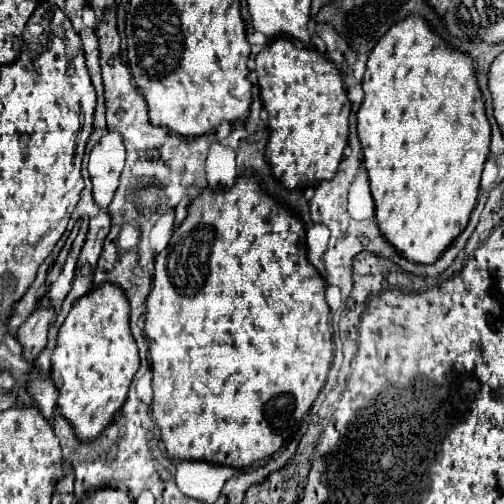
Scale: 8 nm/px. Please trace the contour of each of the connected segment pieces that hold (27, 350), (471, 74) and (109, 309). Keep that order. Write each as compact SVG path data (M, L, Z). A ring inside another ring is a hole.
M41 301L39 307L29 315L29 319L19 327L17 341L23 347L23 359L27 359L29 367L35 363L37 355L47 343L47 329L53 323L55 311L47 305L47 301Z
M411 15L409 19L401 21L399 25L393 25L379 39L379 43L373 47L373 51L369 53L369 59L367 59L367 71L365 71L361 85L365 91L365 99L363 99L359 113L357 113L357 137L359 137L359 143L363 147L363 165L367 169L371 193L375 199L375 217L379 223L379 231L387 239L387 243L391 243L397 249L397 253L401 253L405 259L419 263L419 265L431 265L441 257L441 253L467 227L469 215L471 215L475 201L477 201L477 195L479 195L481 171L483 171L483 165L485 165L487 155L489 155L491 127L489 127L489 121L485 117L485 103L483 103L483 95L477 87L473 63L471 63L469 55L465 55L461 51L453 51L441 37L437 37L423 19L417 19L415 15Z
M103 283L85 299L77 299L51 355L51 381L59 391L57 409L71 423L79 441L93 441L115 419L137 369L139 355L129 329L127 297L117 285Z

